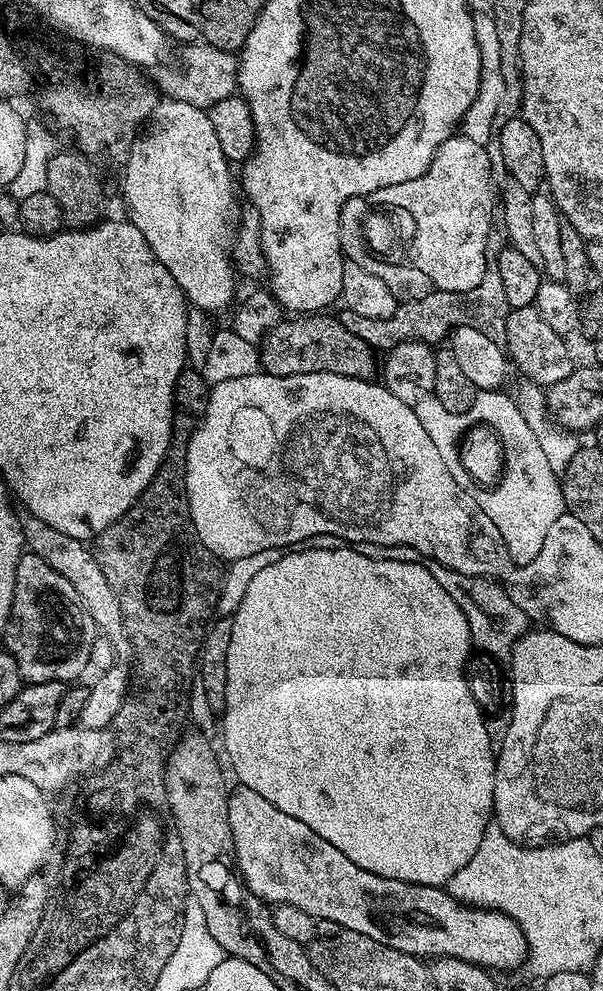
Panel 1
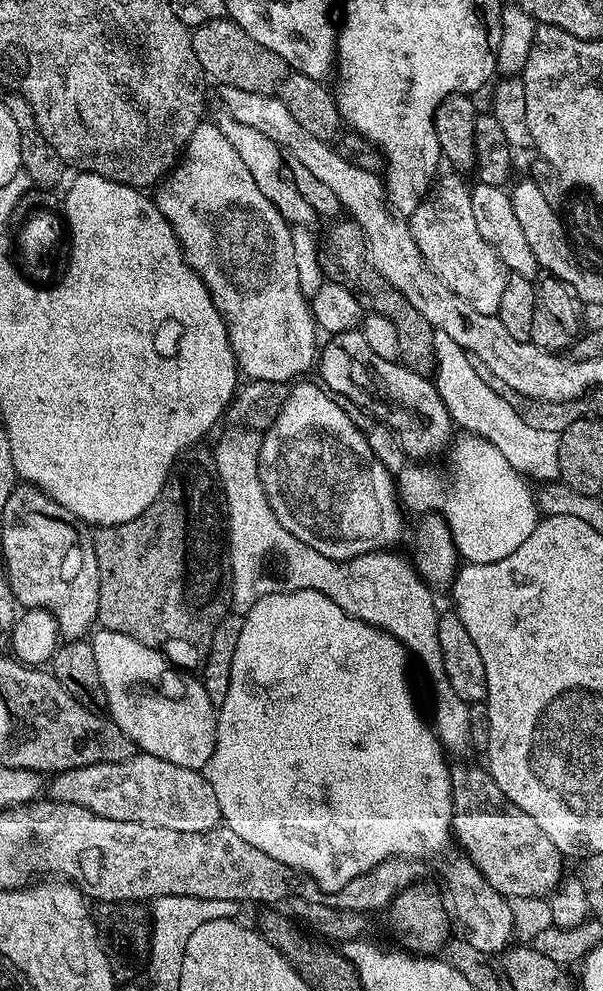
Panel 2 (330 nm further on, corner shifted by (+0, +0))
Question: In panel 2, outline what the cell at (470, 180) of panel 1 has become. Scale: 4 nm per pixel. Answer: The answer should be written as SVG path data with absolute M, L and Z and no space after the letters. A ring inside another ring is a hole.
M451 175L445 180L440 178L435 181L434 187L412 212L410 222L432 222L432 240L420 238L417 244L422 244L422 258L426 258L434 274L438 274L438 278L442 278L442 282L446 282L454 294L466 298L466 302L470 302L478 314L494 316L502 302L502 290L506 290L510 273L486 238L478 234L474 210L470 210L472 194L469 185L464 185L459 175Z

